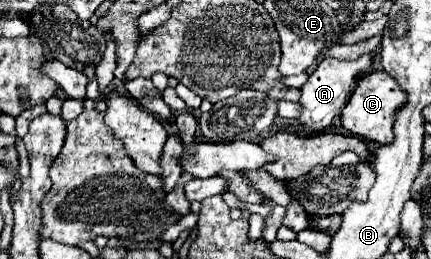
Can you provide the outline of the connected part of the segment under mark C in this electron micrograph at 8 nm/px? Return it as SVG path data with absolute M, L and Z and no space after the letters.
M373 70L369 74L363 74L359 82L355 84L355 90L351 92L351 100L347 100L347 106L341 112L341 126L363 138L377 144L391 144L393 142L393 114L399 110L405 102L405 94L397 86L397 82L383 70Z

